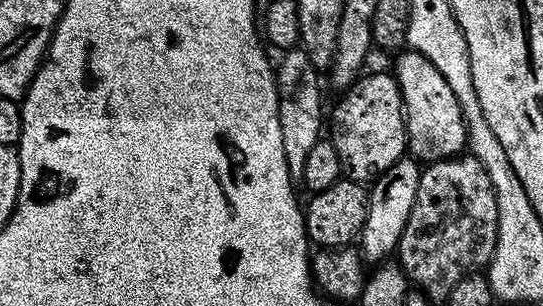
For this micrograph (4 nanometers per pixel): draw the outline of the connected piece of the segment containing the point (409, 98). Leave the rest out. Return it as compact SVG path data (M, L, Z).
M406 48L395 58L398 59L394 62L392 73L402 93L402 109L406 111L409 157L419 163L429 164L461 155L468 146L466 117L448 80L444 80L444 76L440 76L438 69L420 52Z

